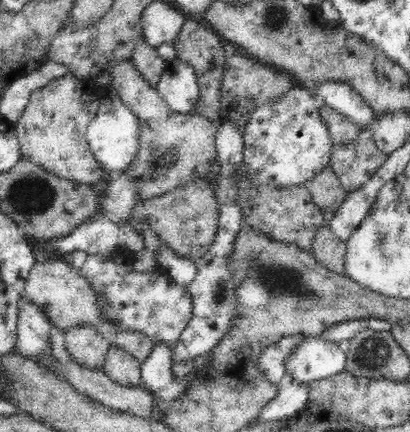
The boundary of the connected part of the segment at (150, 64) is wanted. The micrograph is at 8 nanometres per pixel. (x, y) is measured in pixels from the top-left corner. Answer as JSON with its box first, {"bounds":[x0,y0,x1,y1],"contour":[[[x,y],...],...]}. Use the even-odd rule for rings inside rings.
{"bounds":[131,36,166,86],"contour":[[[142,36],[135,44],[131,61],[151,86],[158,85],[165,72],[166,61],[158,55],[156,47],[147,44]]]}

